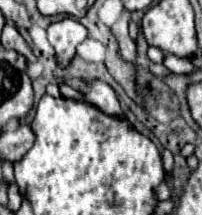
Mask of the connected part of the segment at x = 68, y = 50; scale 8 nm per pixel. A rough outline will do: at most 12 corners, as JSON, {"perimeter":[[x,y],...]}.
{"perimeter":[[64,18],[48,26],[48,42],[62,70],[70,66],[86,28]]}

